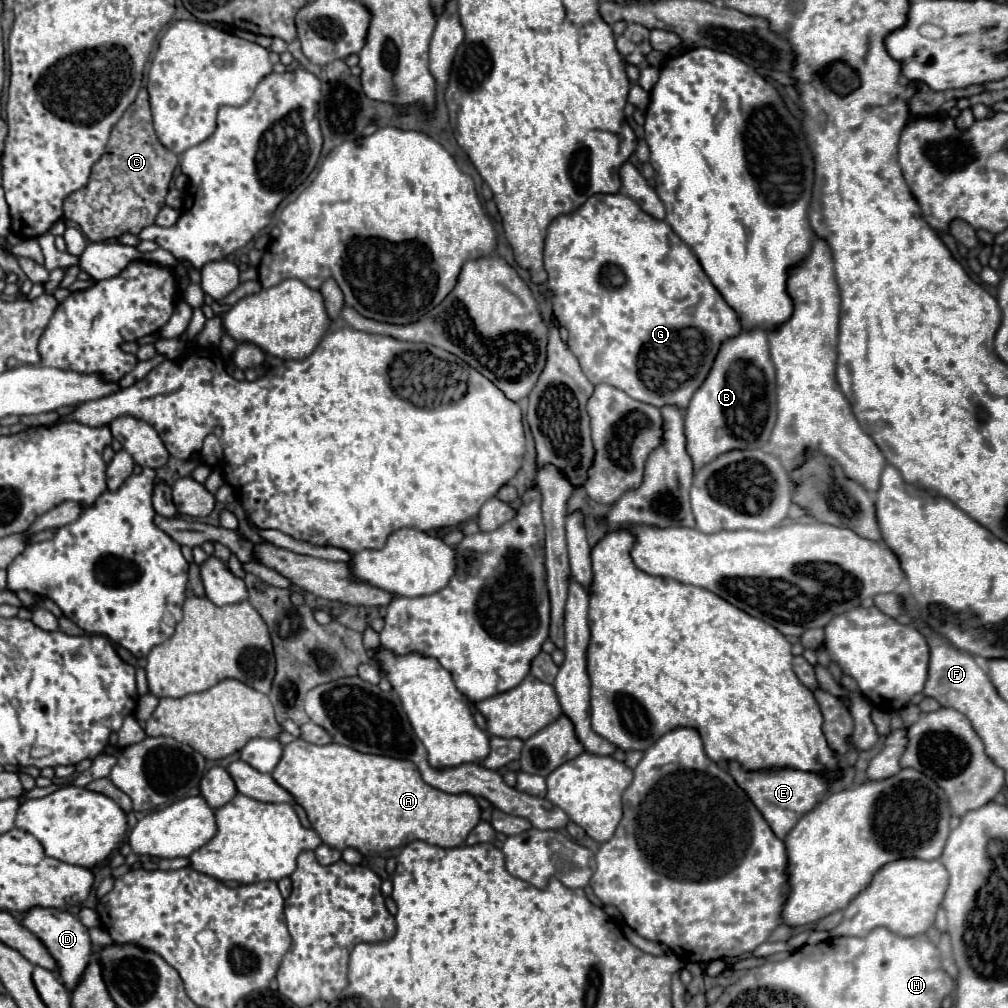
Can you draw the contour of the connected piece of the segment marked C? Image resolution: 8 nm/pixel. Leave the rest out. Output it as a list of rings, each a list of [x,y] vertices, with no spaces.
[[[142,88],[114,126],[104,156],[92,166],[90,180],[80,190],[64,200],[64,218],[76,222],[88,242],[116,240],[122,234],[138,234],[142,228],[152,226],[156,214],[164,206],[164,198],[178,166],[178,156],[166,150],[152,128],[152,114],[148,92]]]

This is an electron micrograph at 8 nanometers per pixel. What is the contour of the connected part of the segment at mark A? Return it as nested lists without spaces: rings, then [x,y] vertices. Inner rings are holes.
[[[302,738],[292,740],[284,746],[282,760],[274,768],[272,778],[282,788],[286,788],[294,796],[294,800],[306,810],[312,828],[320,834],[324,844],[336,850],[356,848],[364,857],[400,848],[414,840],[424,840],[428,844],[436,844],[442,848],[454,848],[464,844],[470,830],[480,822],[480,806],[474,796],[448,794],[428,786],[422,780],[414,762],[390,756],[362,754],[354,748],[334,742],[326,746],[316,746]]]

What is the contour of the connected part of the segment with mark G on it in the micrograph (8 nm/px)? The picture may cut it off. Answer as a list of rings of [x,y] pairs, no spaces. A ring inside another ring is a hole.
[[[622,192],[590,196],[582,204],[582,208],[576,208],[570,214],[554,218],[552,224],[548,226],[548,234],[546,234],[546,242],[544,242],[544,270],[548,274],[546,284],[548,284],[550,292],[552,292],[554,318],[556,318],[556,322],[560,326],[564,326],[568,330],[568,348],[578,358],[586,378],[592,384],[610,384],[614,388],[620,388],[622,392],[626,392],[634,400],[640,400],[640,402],[646,402],[646,404],[652,404],[652,406],[658,406],[658,408],[662,408],[666,404],[686,408],[692,394],[700,388],[700,384],[708,376],[708,372],[712,368],[712,362],[714,362],[714,358],[718,354],[720,344],[724,340],[728,340],[732,336],[738,336],[742,332],[738,314],[726,304],[722,294],[714,288],[714,284],[710,282],[710,278],[702,270],[702,266],[700,266],[696,254],[692,252],[692,248],[686,242],[682,242],[664,220],[652,218],[650,214],[646,214],[638,206],[636,200],[632,200],[630,196],[626,196]]]

